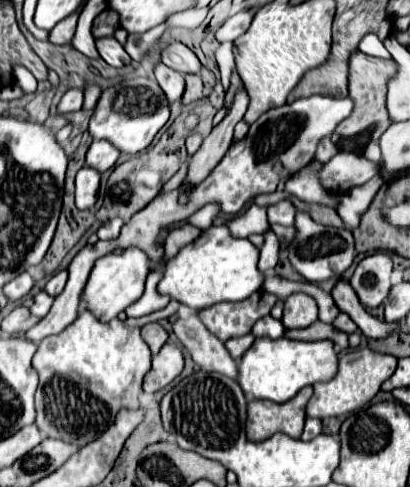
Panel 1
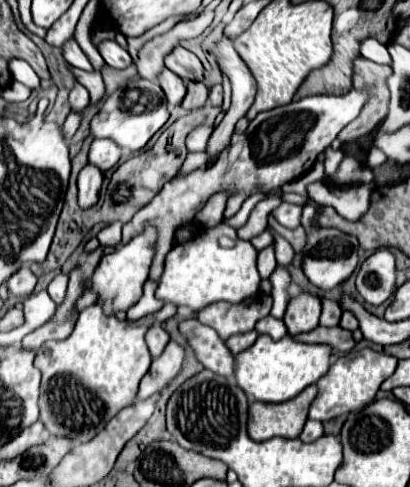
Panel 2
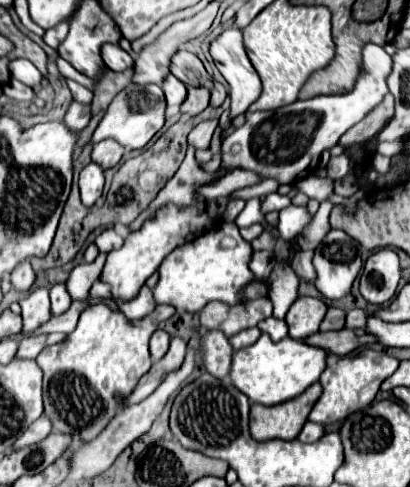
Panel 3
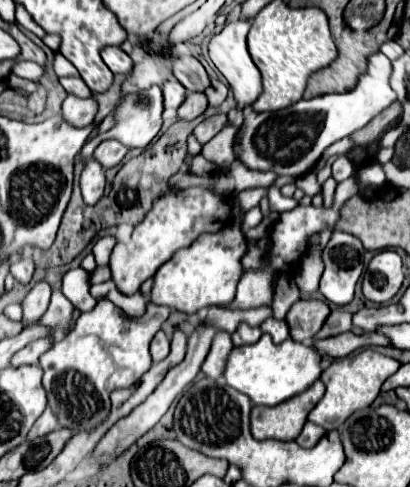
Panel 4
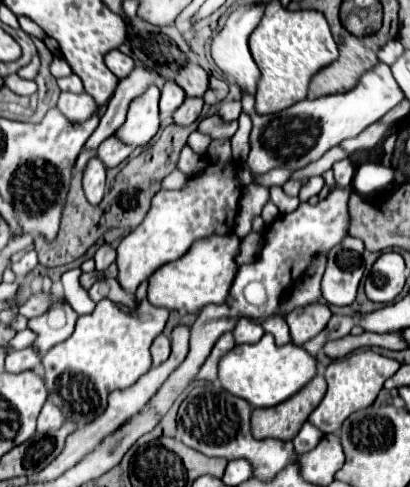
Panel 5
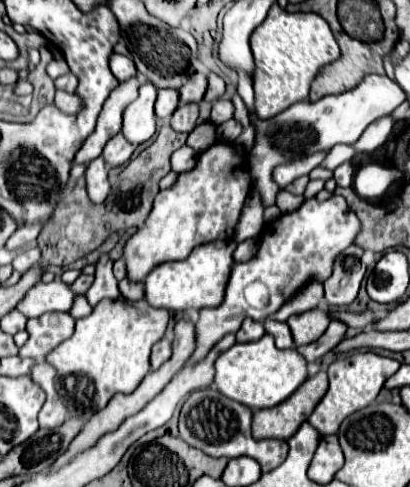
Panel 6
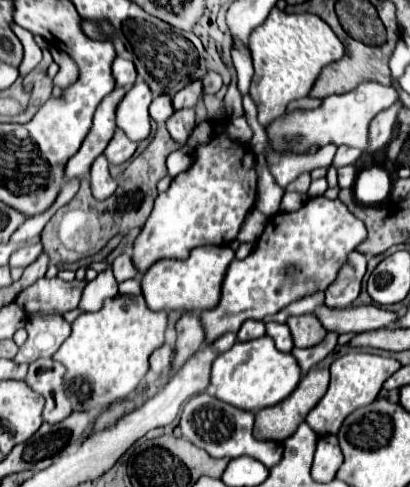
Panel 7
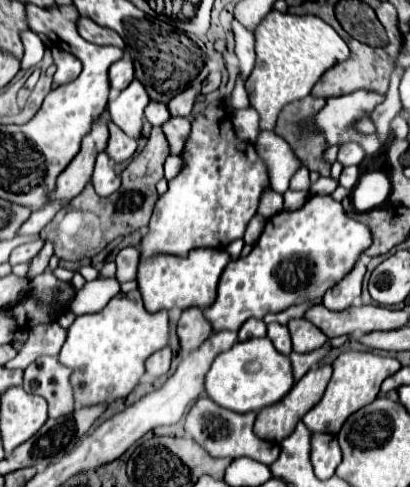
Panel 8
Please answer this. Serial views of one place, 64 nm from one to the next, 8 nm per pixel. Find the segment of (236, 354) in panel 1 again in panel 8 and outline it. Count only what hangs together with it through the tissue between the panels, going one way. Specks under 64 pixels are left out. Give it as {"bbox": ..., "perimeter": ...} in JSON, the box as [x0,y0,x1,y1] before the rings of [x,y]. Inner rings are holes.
{"bbox":[238,318,266,340],"perimeter":[[[250,318],[246,320],[246,324],[238,330],[238,338],[240,340],[250,340],[250,338],[262,338],[266,336],[266,324],[262,320]]]}

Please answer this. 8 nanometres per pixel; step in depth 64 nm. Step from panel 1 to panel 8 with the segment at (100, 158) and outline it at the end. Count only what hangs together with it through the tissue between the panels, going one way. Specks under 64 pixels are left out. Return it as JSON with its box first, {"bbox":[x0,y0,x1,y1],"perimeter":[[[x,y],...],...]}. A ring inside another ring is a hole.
{"bbox":[106,124,138,162],"perimeter":[[[110,124],[110,140],[106,146],[106,154],[110,156],[112,162],[124,162],[132,158],[132,154],[136,152],[136,146],[138,146],[136,140],[126,136],[116,124]]]}

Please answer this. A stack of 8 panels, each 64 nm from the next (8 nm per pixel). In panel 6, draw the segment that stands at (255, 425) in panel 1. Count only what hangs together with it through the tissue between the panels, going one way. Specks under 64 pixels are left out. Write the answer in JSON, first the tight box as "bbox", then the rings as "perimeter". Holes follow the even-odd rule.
{"bbox":[252,372,328,440],"perimeter":[[[326,372],[310,376],[288,400],[274,408],[256,410],[252,416],[252,436],[256,440],[278,438],[290,440],[302,422],[308,420],[316,404],[328,390]]]}

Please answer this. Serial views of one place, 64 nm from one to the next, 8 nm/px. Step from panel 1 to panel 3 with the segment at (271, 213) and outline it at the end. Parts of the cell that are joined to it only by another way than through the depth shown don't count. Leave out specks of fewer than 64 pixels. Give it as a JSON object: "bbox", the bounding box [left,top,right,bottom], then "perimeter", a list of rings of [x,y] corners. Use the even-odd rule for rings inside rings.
{"bbox":[278,204,312,242],"perimeter":[[[294,204],[282,208],[278,214],[280,214],[278,232],[286,242],[292,242],[302,232],[302,228],[312,220],[312,216],[304,206],[294,206]]]}

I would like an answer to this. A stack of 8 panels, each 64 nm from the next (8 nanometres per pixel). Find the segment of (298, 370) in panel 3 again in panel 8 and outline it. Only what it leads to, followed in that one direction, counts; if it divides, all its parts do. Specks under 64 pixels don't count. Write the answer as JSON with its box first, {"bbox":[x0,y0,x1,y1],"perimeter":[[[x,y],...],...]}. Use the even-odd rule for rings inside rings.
{"bbox":[206,338,294,412],"perimeter":[[[252,338],[248,342],[236,342],[230,350],[216,356],[208,376],[206,394],[220,406],[234,412],[258,412],[264,406],[282,400],[294,386],[294,374],[290,358],[280,354],[270,338]]]}

